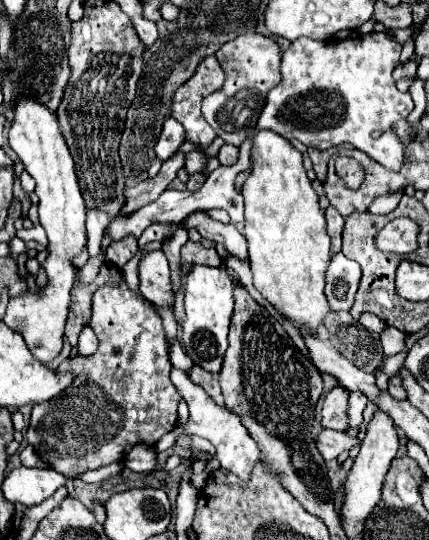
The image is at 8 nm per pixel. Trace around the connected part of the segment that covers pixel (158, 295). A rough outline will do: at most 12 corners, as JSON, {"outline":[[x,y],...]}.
{"outline":[[162,251],[140,261],[140,291],[174,307],[170,265]]}

